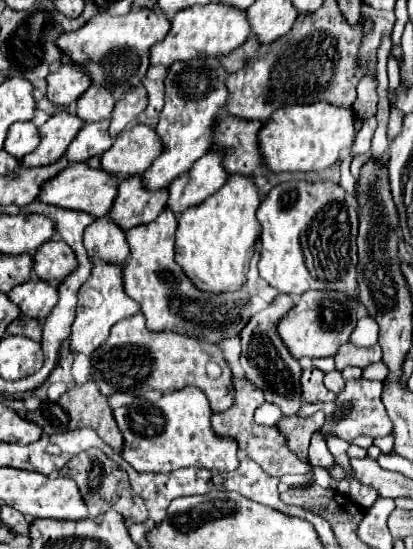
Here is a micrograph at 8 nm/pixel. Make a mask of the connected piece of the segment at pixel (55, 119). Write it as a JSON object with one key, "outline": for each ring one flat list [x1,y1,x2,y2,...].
{"outline":[[56,111,40,127,42,141,36,147,36,151,26,155,20,163,24,167,40,167,40,165,50,165,50,163,58,161,66,153,72,139,78,135,82,125,84,123,80,123,80,119,76,119,76,115,72,115,68,111]]}

